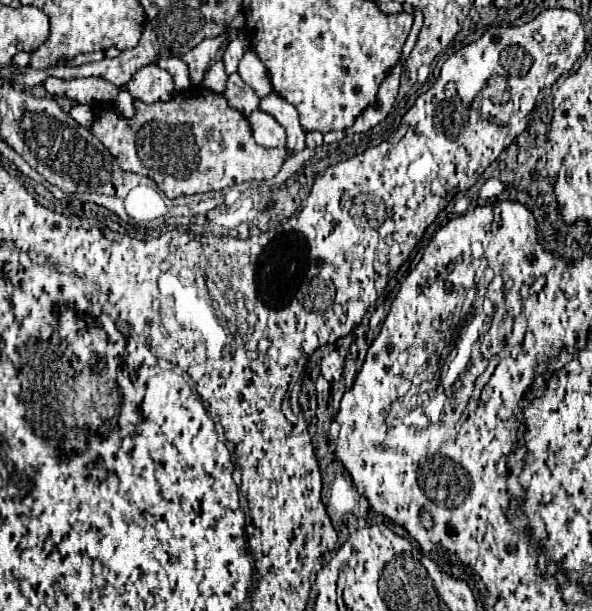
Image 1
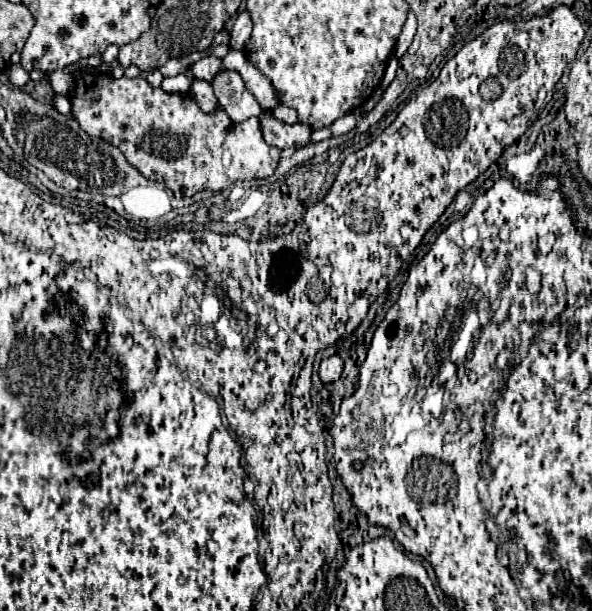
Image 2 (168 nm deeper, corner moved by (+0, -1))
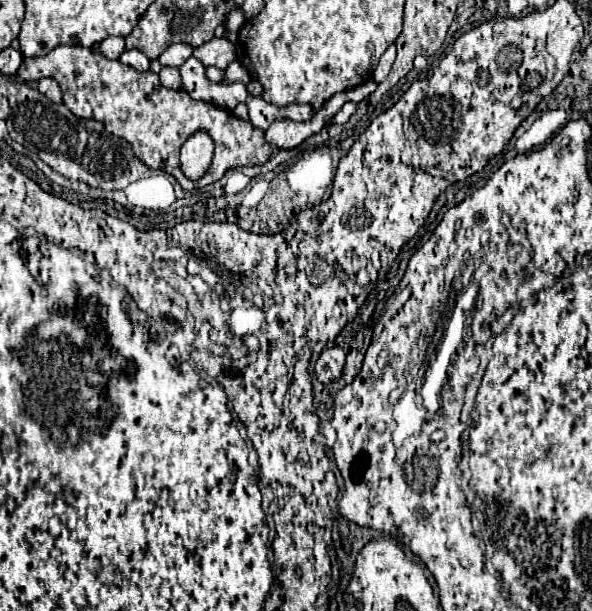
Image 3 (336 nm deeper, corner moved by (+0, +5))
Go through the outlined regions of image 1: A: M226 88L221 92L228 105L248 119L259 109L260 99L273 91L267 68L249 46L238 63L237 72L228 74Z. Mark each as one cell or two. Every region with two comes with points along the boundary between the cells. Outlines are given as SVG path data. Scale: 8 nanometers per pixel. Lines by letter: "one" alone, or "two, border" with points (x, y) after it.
A: two, border (237, 70), (241, 79), (260, 98)

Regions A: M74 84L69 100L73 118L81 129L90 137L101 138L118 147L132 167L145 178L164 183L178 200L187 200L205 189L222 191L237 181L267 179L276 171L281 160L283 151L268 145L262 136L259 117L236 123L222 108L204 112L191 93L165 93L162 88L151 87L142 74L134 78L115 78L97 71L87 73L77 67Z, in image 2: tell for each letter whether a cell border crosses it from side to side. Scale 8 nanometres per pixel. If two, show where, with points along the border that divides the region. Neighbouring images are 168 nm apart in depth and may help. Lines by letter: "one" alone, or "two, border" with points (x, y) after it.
A: one

